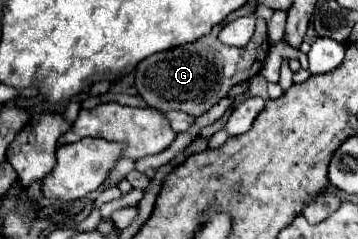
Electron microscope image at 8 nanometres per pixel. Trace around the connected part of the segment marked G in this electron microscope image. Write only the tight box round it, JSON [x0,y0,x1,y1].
[135,19,269,117]

